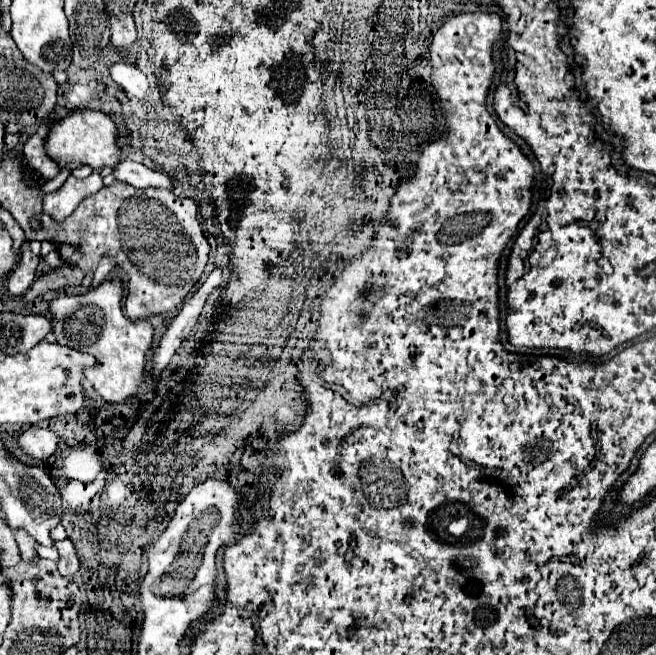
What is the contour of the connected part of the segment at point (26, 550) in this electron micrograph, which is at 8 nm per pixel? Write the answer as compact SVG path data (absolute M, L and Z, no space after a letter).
M12 530L14 532L14 538L16 538L16 544L20 548L20 554L24 560L34 560L36 554L34 554L34 544L36 540L26 532L26 530Z

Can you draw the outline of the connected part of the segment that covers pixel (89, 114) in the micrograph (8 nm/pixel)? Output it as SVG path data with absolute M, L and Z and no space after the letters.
M80 108L64 118L60 118L58 122L54 122L54 126L50 128L48 136L46 136L46 154L58 164L60 170L68 168L68 170L76 170L82 166L90 166L90 168L102 168L102 166L116 166L116 162L120 162L120 154L122 150L116 144L116 126L112 124L112 120L98 110L90 110L90 108Z

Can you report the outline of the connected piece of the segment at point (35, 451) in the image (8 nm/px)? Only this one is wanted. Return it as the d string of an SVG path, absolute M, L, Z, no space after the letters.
M28 428L20 434L18 444L28 456L36 460L46 460L50 454L54 454L58 446L58 436L46 428Z

